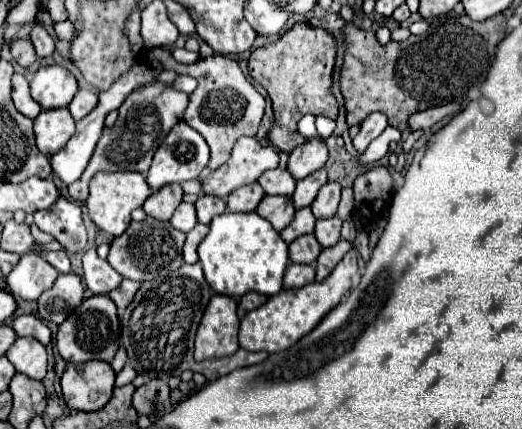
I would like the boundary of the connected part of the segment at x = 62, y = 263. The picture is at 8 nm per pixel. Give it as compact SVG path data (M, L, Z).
M60 249L60 251L52 251L52 253L46 253L44 257L46 257L46 261L48 261L50 265L54 265L60 273L68 273L68 271L70 271L70 259L68 259L68 255L66 255L64 249Z

